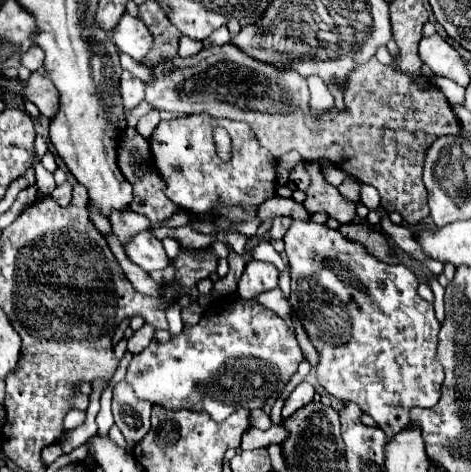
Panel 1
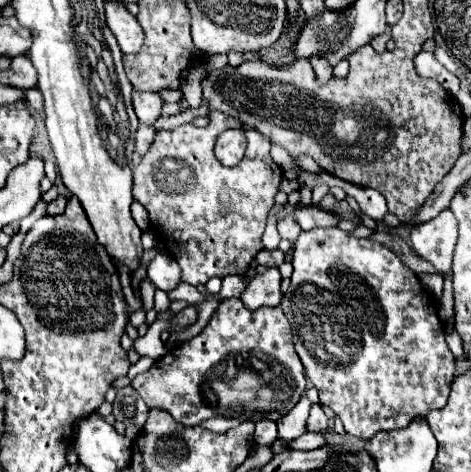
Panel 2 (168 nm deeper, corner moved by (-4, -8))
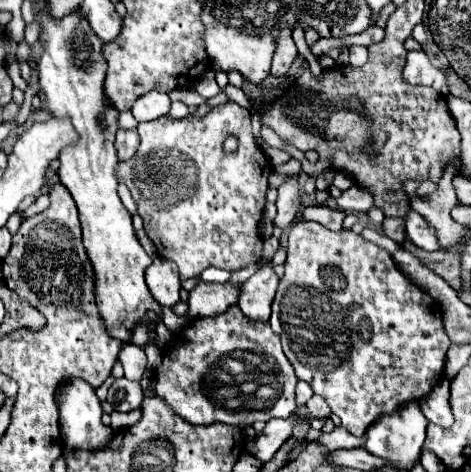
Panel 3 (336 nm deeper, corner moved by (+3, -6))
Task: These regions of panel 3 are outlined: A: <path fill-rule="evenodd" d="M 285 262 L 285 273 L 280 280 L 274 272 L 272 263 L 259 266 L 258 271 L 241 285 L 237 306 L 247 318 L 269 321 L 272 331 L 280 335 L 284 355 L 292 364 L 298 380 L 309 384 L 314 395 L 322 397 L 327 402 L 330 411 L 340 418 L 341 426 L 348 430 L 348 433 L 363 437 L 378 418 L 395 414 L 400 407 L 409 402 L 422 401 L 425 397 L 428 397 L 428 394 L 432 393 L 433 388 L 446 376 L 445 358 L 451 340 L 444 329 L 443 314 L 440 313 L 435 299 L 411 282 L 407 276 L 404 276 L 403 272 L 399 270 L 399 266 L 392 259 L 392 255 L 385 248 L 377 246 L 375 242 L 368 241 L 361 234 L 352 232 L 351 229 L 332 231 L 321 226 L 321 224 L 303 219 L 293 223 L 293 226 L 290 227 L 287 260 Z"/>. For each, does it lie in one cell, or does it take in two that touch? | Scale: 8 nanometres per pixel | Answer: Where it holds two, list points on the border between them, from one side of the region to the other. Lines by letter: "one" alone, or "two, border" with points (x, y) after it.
A: two, border (279, 280), (271, 302), (269, 320)

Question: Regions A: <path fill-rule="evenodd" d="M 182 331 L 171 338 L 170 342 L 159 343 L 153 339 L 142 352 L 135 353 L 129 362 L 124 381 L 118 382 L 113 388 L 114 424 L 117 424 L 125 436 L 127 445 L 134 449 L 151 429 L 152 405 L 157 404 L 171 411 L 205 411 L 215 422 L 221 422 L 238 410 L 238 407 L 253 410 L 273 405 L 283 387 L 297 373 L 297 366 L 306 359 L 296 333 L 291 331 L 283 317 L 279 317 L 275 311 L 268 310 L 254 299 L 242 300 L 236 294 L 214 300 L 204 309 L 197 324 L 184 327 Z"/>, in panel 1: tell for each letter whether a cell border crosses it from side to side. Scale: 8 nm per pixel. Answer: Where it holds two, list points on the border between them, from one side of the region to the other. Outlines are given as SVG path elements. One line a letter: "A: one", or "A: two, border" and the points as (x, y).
A: two, border (124, 380), (140, 399), (149, 401), (152, 404)

